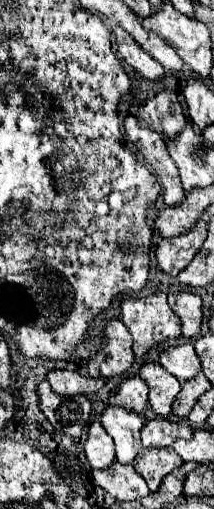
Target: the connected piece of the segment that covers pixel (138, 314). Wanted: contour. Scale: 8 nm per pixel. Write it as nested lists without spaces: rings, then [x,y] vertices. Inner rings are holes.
[[[164,291],[142,299],[124,297],[120,307],[122,321],[134,339],[136,357],[142,357],[148,349],[160,347],[164,341],[172,341],[180,335],[178,315],[170,309]]]

